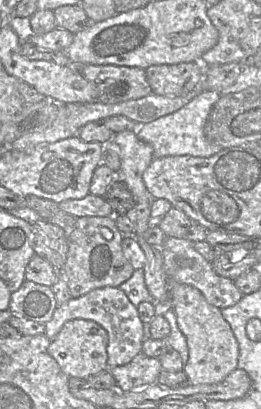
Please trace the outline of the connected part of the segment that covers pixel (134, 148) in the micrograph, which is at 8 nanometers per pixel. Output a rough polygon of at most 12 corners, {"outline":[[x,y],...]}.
{"outline":[[134,131],[113,135],[120,148],[120,179],[134,202],[151,207],[143,173],[153,147]]}

